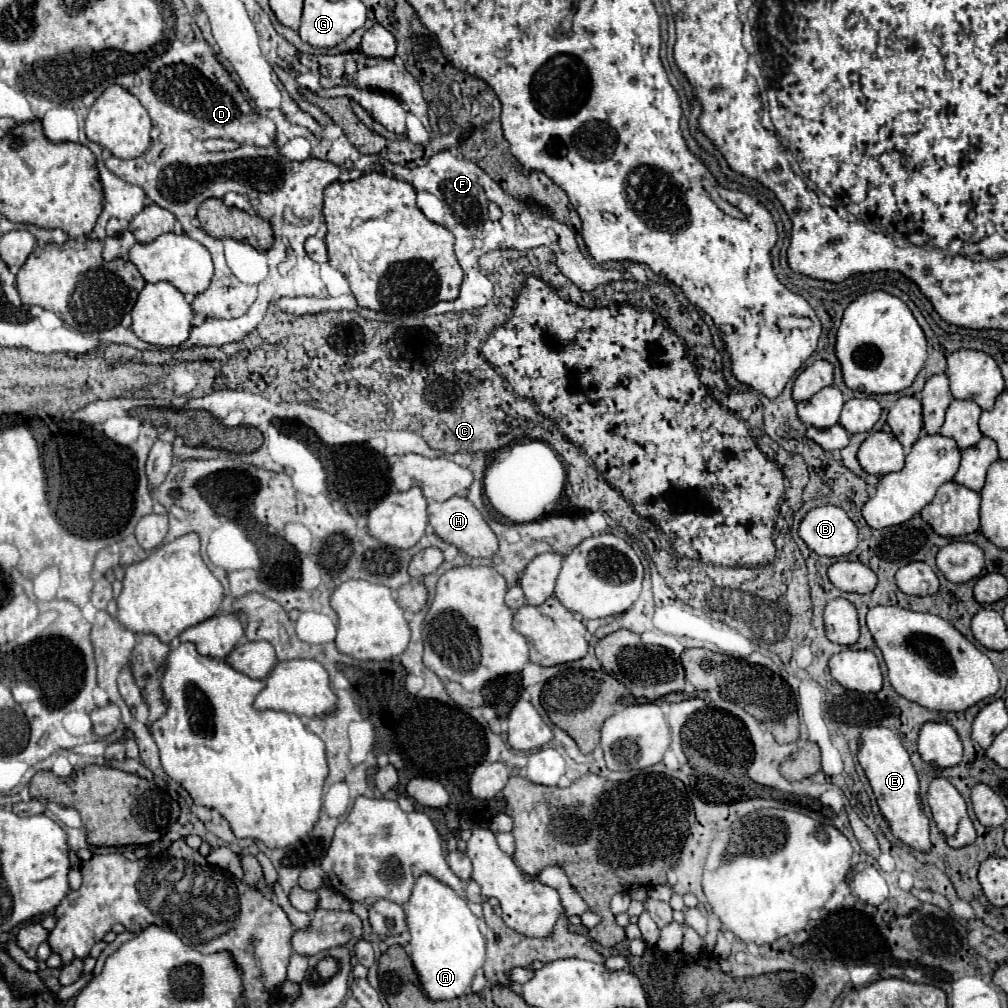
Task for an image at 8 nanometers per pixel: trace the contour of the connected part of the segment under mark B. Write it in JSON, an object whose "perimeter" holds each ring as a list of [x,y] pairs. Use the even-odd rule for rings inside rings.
{"perimeter":[[[840,506],[812,508],[800,522],[800,538],[820,556],[846,556],[854,552],[858,528]]]}

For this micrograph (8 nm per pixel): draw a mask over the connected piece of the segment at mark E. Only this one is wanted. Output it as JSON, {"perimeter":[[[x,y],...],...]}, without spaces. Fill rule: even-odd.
{"perimeter":[[[868,726],[862,730],[862,746],[858,750],[858,762],[866,772],[866,778],[870,780],[870,786],[876,794],[880,812],[888,820],[892,832],[896,838],[900,838],[906,846],[928,852],[930,850],[930,838],[928,838],[928,818],[922,810],[920,798],[918,798],[918,776],[910,762],[910,756],[906,748],[902,746],[902,740],[884,726]]]}

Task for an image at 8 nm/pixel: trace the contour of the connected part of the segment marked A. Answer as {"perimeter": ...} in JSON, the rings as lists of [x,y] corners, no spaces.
{"perimeter":[[[424,874],[416,880],[410,900],[404,904],[410,930],[410,958],[426,994],[432,1000],[450,1000],[466,993],[479,993],[489,986],[482,964],[486,940],[478,930],[478,920],[466,900],[448,884]]]}

